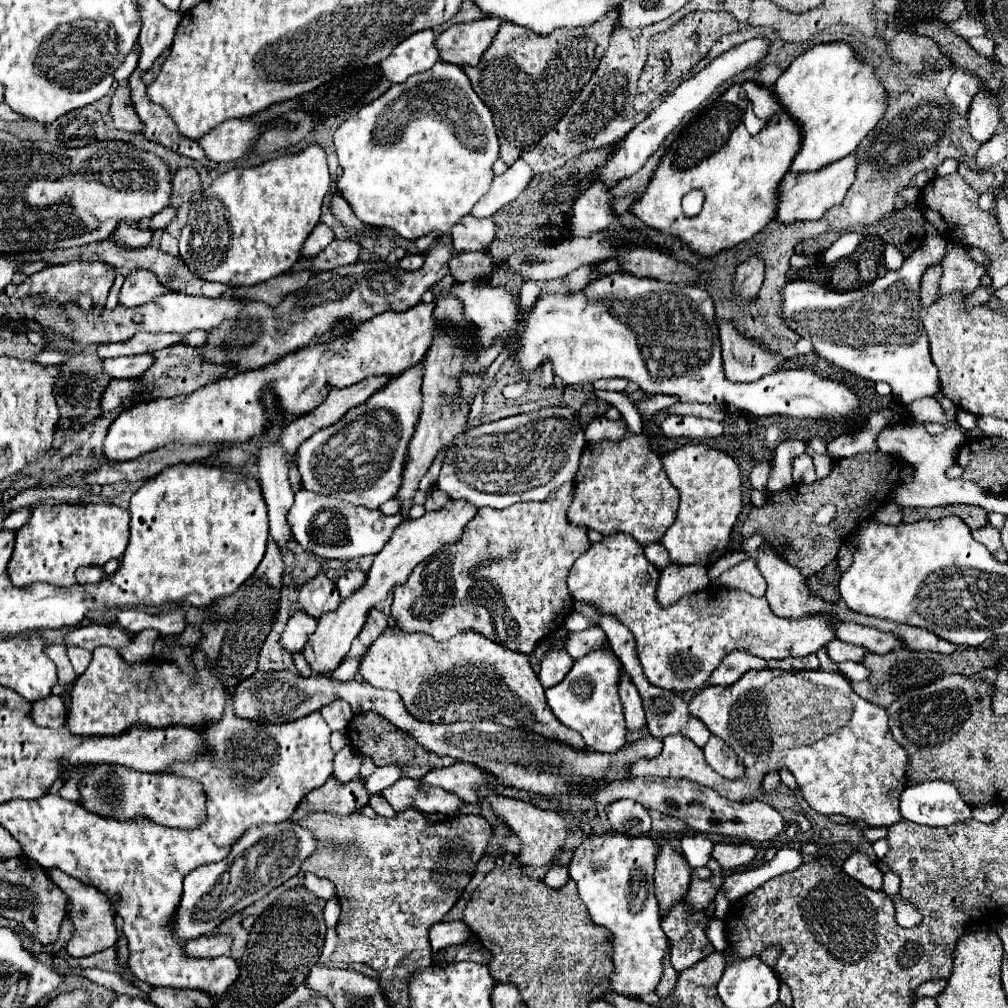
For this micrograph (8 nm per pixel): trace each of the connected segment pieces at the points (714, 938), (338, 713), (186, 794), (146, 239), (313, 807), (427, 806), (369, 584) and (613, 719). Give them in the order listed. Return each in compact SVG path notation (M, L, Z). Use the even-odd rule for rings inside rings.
M712 920L706 931L706 936L710 939L716 951L723 952L728 947L724 921Z
M334 701L334 703L326 705L326 707L322 707L320 713L322 713L324 721L328 723L328 727L330 727L332 731L342 731L342 729L346 729L354 716L352 709L348 707L348 703L344 703L344 701Z
M84 765L84 777L80 781L80 805L94 815L108 819L152 819L162 827L192 829L204 823L206 795L202 783L188 777L178 777L174 773L140 773L130 767L112 765Z
M120 223L118 231L122 231L122 243L126 243L128 247L146 247L152 239L152 231L150 229L140 229L138 225Z
M330 777L324 787L310 791L290 821L300 821L304 815L330 811L332 815L348 815L364 805L368 805L368 793L364 789L364 779L356 777L354 781L342 785L334 777Z
M398 779L382 795L392 805L394 811L418 807L424 813L440 813L452 817L460 807L466 805L458 795L444 791L442 787L424 785L422 781L414 779Z
M450 499L448 505L442 507L440 511L426 511L420 519L402 521L396 527L394 535L384 545L384 549L374 557L372 569L368 571L366 583L362 585L362 589L358 589L350 599L344 599L336 611L324 613L318 619L318 627L310 635L310 639L304 647L304 657L306 657L312 673L316 673L316 675L332 673L342 663L342 659L348 655L350 643L360 633L370 607L374 607L376 603L386 599L388 591L392 591L396 585L406 583L408 575L420 561L434 555L436 551L440 551L440 547L458 543L460 537L464 535L464 527L470 523L470 519L476 515L476 511L478 509L472 507L472 503L468 503L468 501Z
M610 647L590 651L588 655L574 661L570 673L554 685L546 689L546 699L560 723L578 731L584 743L600 753L616 753L622 751L626 743L626 725L624 725L624 711L618 699L618 681L620 681L622 663L614 655Z

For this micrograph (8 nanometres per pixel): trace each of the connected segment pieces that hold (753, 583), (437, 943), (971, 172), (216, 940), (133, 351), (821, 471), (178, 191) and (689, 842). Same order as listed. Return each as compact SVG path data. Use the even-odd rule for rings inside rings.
M744 559L742 563L724 571L720 577L714 579L714 587L748 591L754 597L762 597L766 591L764 577L760 575L760 571L756 571L756 559Z
M452 921L452 923L436 923L430 929L430 945L432 945L432 955L438 951L450 947L452 943L466 943L470 939L470 929L464 921Z
M964 161L958 165L958 173L960 173L974 189L978 189L978 193L984 193L984 191L990 189L992 183L994 183L994 173L992 173L992 171L976 171L976 169L970 169Z
M200 937L194 941L188 941L184 945L184 953L186 955L194 955L194 957L218 957L218 955L230 955L230 939L228 937Z
M140 333L134 335L128 341L120 341L120 343L108 343L108 345L100 345L98 347L98 355L100 359L106 357L120 357L120 355L140 355L140 353L152 353L156 349L164 349L170 345L176 345L180 341L180 335L164 335L164 333Z
M814 455L813 463L815 466L818 480L825 478L831 471L832 462L828 457Z
M184 167L184 169L176 171L174 177L172 177L172 183L174 183L172 201L170 201L172 207L180 207L180 205L184 205L184 203L192 197L192 193L196 193L196 191L202 189L202 187L200 187L198 171L192 169L192 167Z
M684 835L680 839L680 847L682 853L686 857L686 861L690 863L692 869L696 867L704 867L710 859L710 851L712 851L712 841L706 835Z

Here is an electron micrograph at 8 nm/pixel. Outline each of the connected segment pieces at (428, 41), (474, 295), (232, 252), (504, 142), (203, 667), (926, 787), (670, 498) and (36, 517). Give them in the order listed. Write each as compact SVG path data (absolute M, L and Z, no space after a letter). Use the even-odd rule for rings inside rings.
M428 29L428 31L418 31L418 33L410 35L408 39L404 39L400 45L396 45L394 51L392 51L392 55L380 63L384 75L386 75L392 83L404 83L404 81L408 79L408 75L423 73L431 69L436 61L440 59L440 55L438 55L438 51L436 51L436 45L434 45L436 35L438 35L438 31L430 31L430 29Z
M480 279L466 281L466 283L454 283L454 285L460 285L460 299L464 303L464 313L476 327L476 339L478 339L480 347L492 345L492 341L496 337L504 337L506 341L510 341L514 337L516 325L518 325L518 317L516 317L518 297L508 293L504 287L490 287L488 283L480 281Z
M310 145L298 155L284 155L258 167L230 169L204 191L204 199L192 203L188 223L180 235L180 257L196 277L230 283L234 287L254 285L282 275L302 259L302 245L320 221L322 199L328 193L328 187L330 173L326 155L318 145Z
M612 11L594 25L558 29L546 37L510 21L502 21L480 63L476 67L462 67L474 91L494 115L500 139L500 159L506 165L512 165L524 151L532 149L548 131L552 131L552 127L556 127L556 123L572 107L576 95L588 87L592 71L596 71L600 57L608 49L618 17L618 11Z
M96 647L96 651L92 651L88 669L74 683L68 729L76 735L120 735L120 731L128 731L128 727L204 727L210 721L220 719L226 707L224 685L220 685L220 679L216 679L216 675L208 671L208 659L204 659L204 653L198 649L192 653L192 667L196 667L196 679L188 679L188 675L184 675L184 671L176 667L176 663L128 663L116 649Z
M924 781L920 785L908 785L900 795L902 817L930 827L946 827L956 821L972 817L972 809L952 783L948 781Z
M644 425L640 435L626 429L620 441L604 439L584 447L580 471L574 481L574 501L568 509L568 519L574 525L594 529L604 537L628 533L642 547L658 543L664 537L664 531L674 523L680 497L664 475L660 455L650 449L650 439L652 431Z
M40 503L32 509L32 517L26 525L16 531L14 551L8 563L8 577L16 587L32 585L32 583L52 583L54 587L72 587L76 585L76 569L82 565L104 565L114 557L122 557L128 545L128 523L130 513L116 505L106 503L88 503L88 505L48 505Z

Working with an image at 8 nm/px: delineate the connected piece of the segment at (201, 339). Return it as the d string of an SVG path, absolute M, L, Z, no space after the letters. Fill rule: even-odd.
M192 331L188 335L184 335L182 343L188 343L188 345L194 345L194 347L204 347L206 343L206 337L208 337L208 331Z

